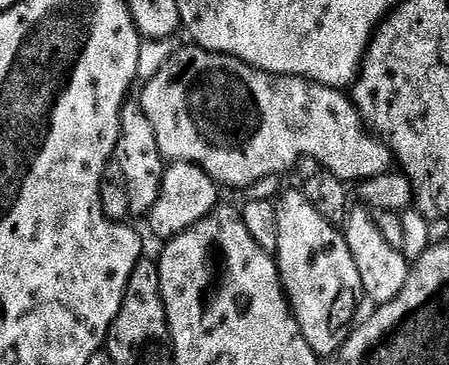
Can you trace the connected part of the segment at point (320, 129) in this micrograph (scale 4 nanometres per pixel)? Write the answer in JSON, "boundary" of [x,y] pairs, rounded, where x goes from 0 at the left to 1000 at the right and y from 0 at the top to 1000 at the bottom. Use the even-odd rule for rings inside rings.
{"boundary":[[[403,126],[383,148],[379,167],[318,230],[321,252],[307,263],[312,301],[343,353],[352,408],[367,438],[441,452],[501,515],[528,518],[566,507],[566,496],[584,496],[584,485],[630,482],[633,468],[648,471],[673,436],[708,441],[735,463],[744,485],[777,507],[800,507],[824,485],[860,479],[875,466],[873,414],[811,345],[802,304],[764,247],[719,238],[666,205],[577,195],[523,151],[416,126]]]}

